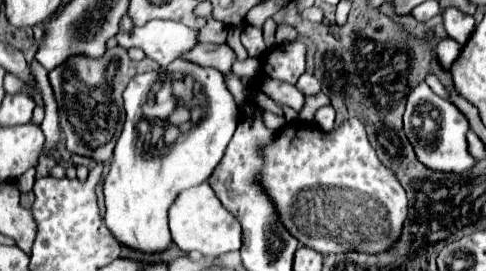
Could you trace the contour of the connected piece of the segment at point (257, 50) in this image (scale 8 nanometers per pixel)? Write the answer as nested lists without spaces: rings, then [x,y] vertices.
[[[246,27],[242,31],[242,45],[246,47],[250,57],[258,57],[262,51],[266,51],[266,45],[262,41],[262,29],[258,27]]]

